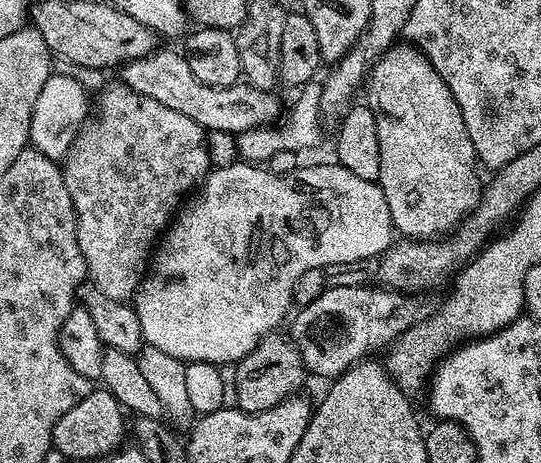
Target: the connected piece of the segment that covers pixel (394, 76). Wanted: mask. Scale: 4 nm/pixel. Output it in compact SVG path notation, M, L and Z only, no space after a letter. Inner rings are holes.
M396 42L377 58L366 77L366 103L376 116L378 150L380 151L379 186L390 206L392 227L401 237L410 240L434 240L453 232L478 206L482 179L476 173L478 161L474 142L466 130L462 110L450 94L450 86L434 70L419 48Z

